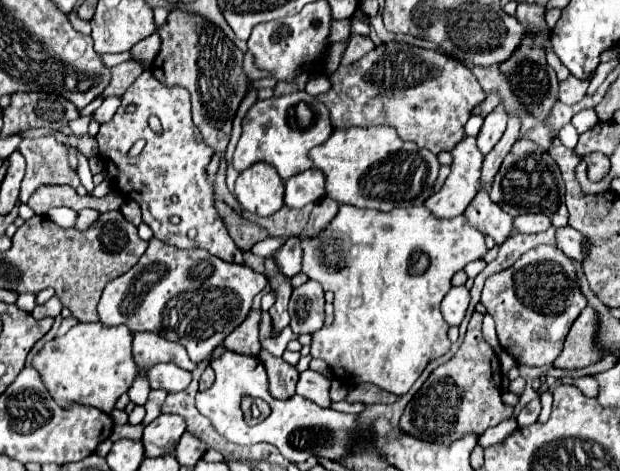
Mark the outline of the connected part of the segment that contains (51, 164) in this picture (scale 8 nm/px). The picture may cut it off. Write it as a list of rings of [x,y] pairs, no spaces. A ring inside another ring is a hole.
[[[43,136],[43,138],[25,138],[21,140],[21,144],[17,146],[19,152],[23,154],[25,162],[27,162],[27,172],[25,172],[25,178],[23,178],[23,184],[21,184],[21,202],[27,204],[31,194],[41,188],[43,184],[47,184],[47,180],[51,178],[51,182],[55,184],[65,184],[65,186],[71,186],[71,188],[77,188],[81,182],[79,182],[79,176],[75,170],[69,168],[67,164],[67,148],[63,142],[57,142],[55,136]]]

